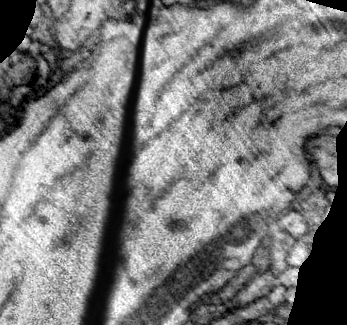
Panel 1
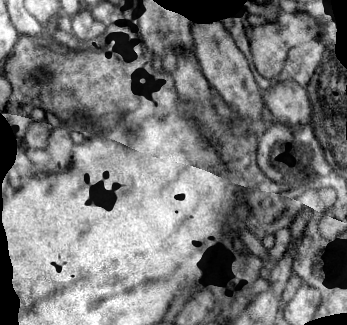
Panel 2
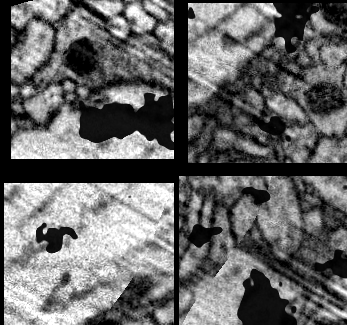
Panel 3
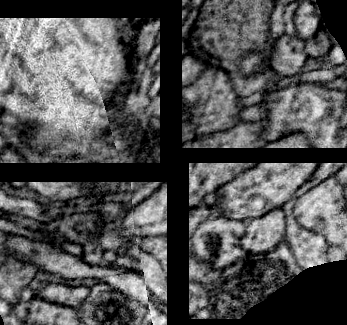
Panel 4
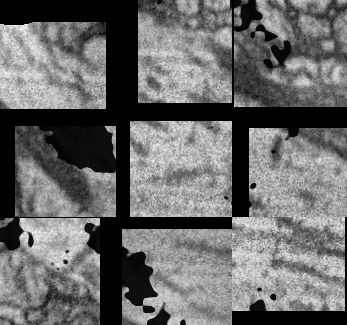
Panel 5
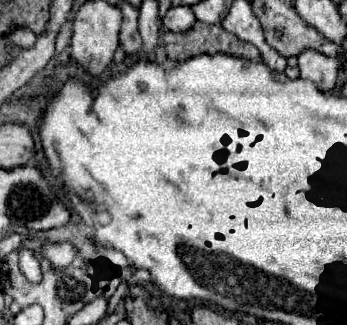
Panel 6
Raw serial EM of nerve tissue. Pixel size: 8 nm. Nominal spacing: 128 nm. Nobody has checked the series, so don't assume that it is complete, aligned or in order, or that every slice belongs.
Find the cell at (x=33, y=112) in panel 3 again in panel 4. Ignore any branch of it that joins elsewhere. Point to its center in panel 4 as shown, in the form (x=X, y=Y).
(x=148, y=35)

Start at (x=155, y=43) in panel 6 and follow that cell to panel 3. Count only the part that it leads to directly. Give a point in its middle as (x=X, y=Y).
(x=190, y=266)

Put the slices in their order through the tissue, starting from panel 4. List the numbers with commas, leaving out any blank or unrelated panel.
4, 2, 3, 6, 5, 1

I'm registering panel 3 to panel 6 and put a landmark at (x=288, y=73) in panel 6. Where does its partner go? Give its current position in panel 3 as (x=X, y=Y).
(x=70, y=90)

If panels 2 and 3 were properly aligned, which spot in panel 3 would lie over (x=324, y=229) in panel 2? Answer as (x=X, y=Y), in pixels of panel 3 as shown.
(x=325, y=60)

